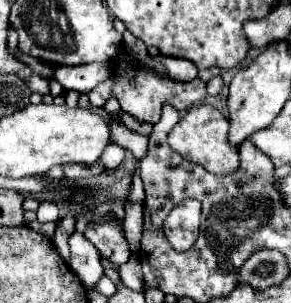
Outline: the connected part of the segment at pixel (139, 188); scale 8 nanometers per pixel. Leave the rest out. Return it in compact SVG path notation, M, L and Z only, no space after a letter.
M139 164L135 169L135 176L132 178L130 188L126 195L126 201L132 203L142 203L145 198L145 189L140 176Z

